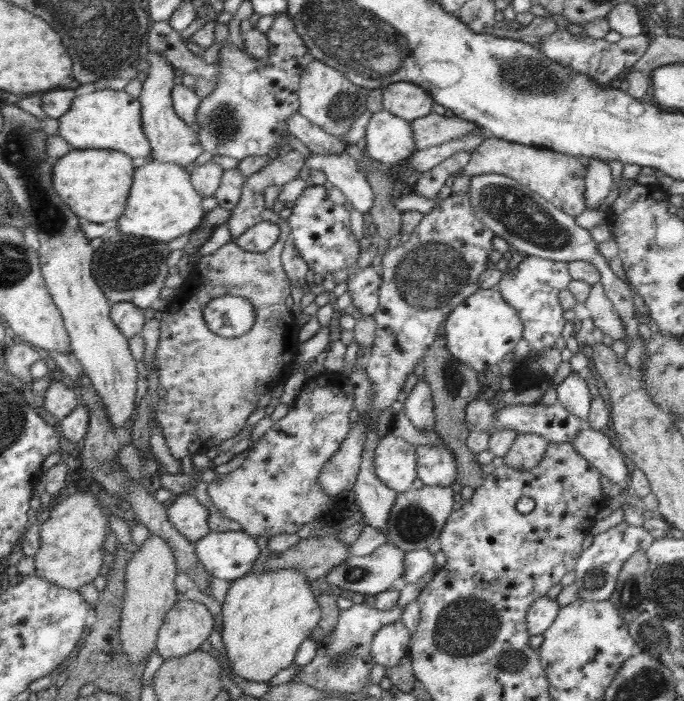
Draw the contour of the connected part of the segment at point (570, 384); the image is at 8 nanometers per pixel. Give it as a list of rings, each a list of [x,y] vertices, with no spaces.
[[[572,372],[558,385],[556,392],[557,402],[566,408],[570,414],[586,422],[592,395],[590,395],[584,378],[580,377],[578,373]]]

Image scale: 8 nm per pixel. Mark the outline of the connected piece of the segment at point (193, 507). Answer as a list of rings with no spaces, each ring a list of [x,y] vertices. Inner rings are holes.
[[[191,493],[175,497],[168,504],[167,512],[170,523],[192,542],[204,538],[210,532],[210,511],[198,503]]]

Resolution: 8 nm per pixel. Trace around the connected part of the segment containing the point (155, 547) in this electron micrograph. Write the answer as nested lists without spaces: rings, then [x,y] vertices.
[[[149,534],[148,539],[129,557],[125,570],[126,598],[120,615],[119,641],[131,664],[139,664],[156,648],[158,631],[177,600],[174,576],[179,572],[173,550],[164,539]]]

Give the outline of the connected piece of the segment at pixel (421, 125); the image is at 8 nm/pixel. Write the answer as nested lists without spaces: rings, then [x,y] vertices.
[[[436,113],[410,121],[410,127],[414,131],[413,137],[417,150],[438,146],[450,139],[458,138],[460,135],[470,134],[474,130],[478,130],[480,134],[488,135],[473,122],[467,122],[456,116],[446,118],[446,116]]]

